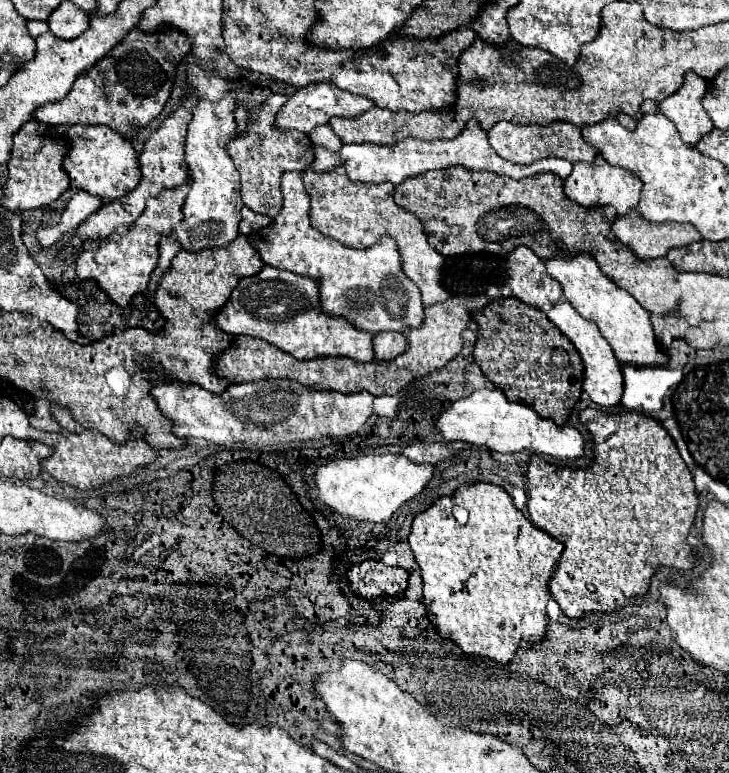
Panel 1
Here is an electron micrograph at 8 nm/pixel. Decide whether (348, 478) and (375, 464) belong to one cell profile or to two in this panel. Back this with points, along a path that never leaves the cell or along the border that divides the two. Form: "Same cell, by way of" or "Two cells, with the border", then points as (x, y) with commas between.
Same cell, by way of (361, 472)

